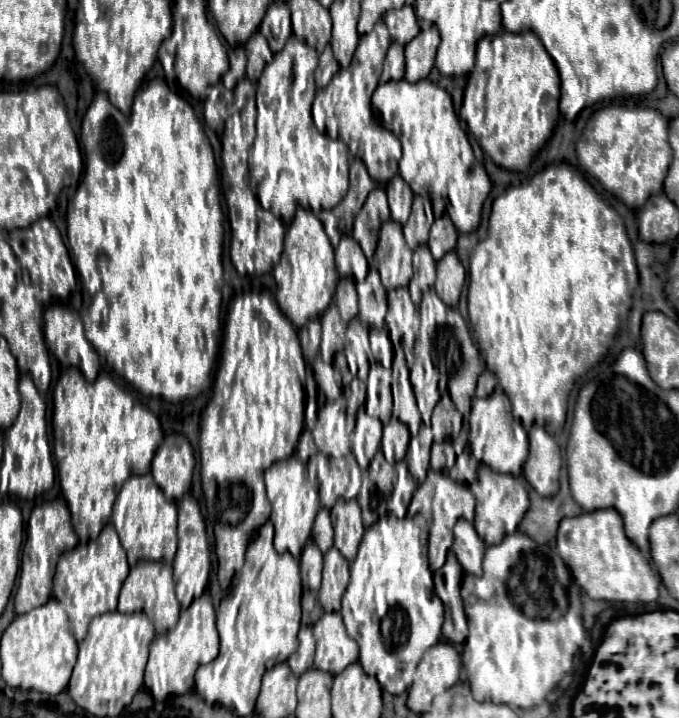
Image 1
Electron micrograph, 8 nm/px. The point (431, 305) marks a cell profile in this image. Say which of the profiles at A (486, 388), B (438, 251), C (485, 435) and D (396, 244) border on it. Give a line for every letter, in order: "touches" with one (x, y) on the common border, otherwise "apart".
A: touches (476, 382)
B: apart
C: touches (470, 408)
D: apart

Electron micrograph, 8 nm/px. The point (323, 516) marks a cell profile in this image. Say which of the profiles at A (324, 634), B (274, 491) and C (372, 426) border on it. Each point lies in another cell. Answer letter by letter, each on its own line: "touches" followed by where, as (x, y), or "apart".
A: apart
B: touches (313, 523)
C: apart

